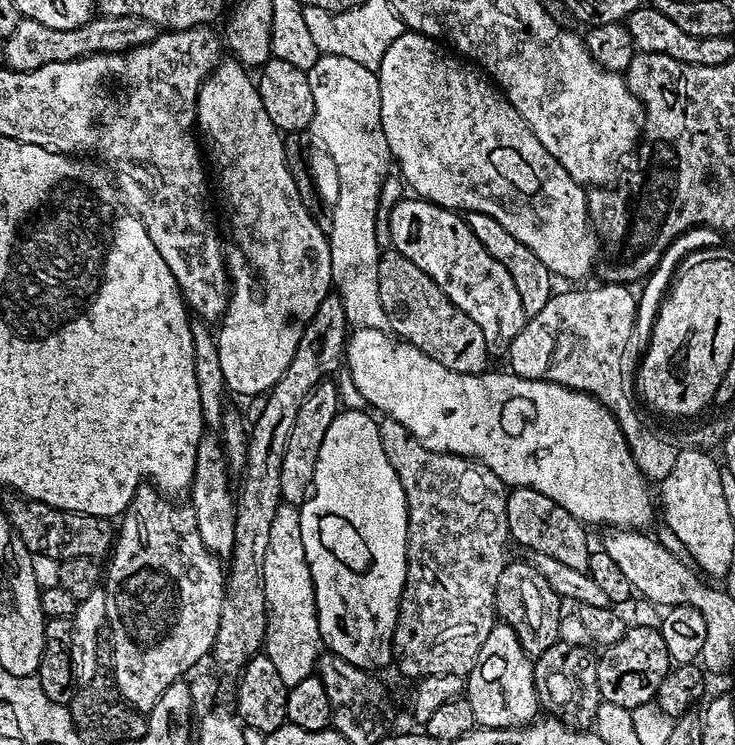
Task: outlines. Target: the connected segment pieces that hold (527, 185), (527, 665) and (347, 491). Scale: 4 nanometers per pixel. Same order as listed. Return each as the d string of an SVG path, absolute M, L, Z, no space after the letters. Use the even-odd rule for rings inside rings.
M411 30L403 31L386 50L378 71L383 99L381 124L384 126L391 159L396 164L400 163L399 175L405 185L422 200L432 201L444 208L463 210L465 213L490 214L490 218L502 222L502 226L506 226L506 230L510 230L510 234L514 234L514 238L518 238L518 242L522 242L522 246L532 250L535 263L540 268L551 271L553 277L560 279L561 276L564 280L582 279L591 270L592 263L596 260L596 252L598 260L598 236L593 229L592 221L588 218L588 197L585 189L577 180L570 178L570 174L566 174L564 167L548 153L546 146L536 143L534 130L530 130L530 126L522 118L522 114L518 114L516 107L510 103L507 96L495 83L492 83L491 86L468 86L468 73L466 73L468 67L469 65L463 59L456 57L439 41Z
M498 622L486 634L486 642L478 650L474 670L466 677L467 704L473 721L482 728L523 729L533 723L538 713L538 691L534 686L534 660L529 649L508 622Z
M340 410L333 421L330 422L329 429L326 430L326 436L322 439L321 449L318 450L318 456L316 460L316 469L314 470L313 480L310 489L310 495L307 500L299 505L299 526L301 528L302 546L305 547L305 558L309 564L310 578L313 580L313 592L316 595L316 617L318 618L318 626L320 627L320 639L328 648L333 652L334 655L340 656L339 658L345 664L352 664L361 670L372 670L368 668L384 668L387 664L393 663L392 658L392 644L396 634L396 619L400 613L400 596L404 592L404 583L406 582L406 570L408 569L408 507L406 506L406 494L402 490L402 482L398 478L398 474L394 470L394 466L390 466L390 458L386 458L386 450L382 450L382 438L380 437L380 426L379 423L374 419L371 420L367 416L369 413L364 410Z

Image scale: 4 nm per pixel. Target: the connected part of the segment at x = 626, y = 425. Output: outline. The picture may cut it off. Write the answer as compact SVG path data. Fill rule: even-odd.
M601 285L600 288L584 288L578 296L578 309L554 310L547 308L537 316L527 317L525 327L508 344L508 360L511 371L527 380L551 380L554 384L563 384L565 388L575 388L577 392L586 392L615 416L622 434L632 451L638 470L649 482L663 482L670 474L676 461L677 445L655 436L650 429L644 428L636 408L632 405L633 389L628 389L630 380L624 377L624 355L628 352L628 343L632 340L632 327L636 324L636 296L629 287L623 285Z

